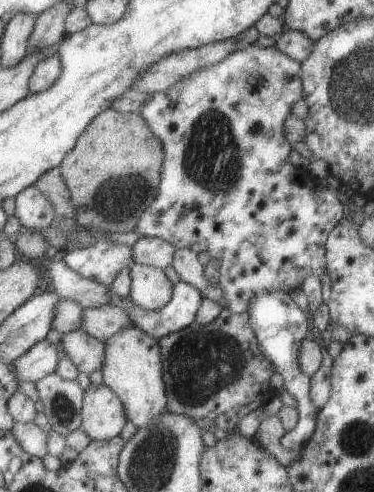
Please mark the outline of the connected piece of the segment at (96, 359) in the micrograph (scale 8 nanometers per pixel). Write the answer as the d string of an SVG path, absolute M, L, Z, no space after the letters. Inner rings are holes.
M78 330L62 334L61 348L69 356L81 373L91 375L102 369L106 356L106 343L85 330Z

